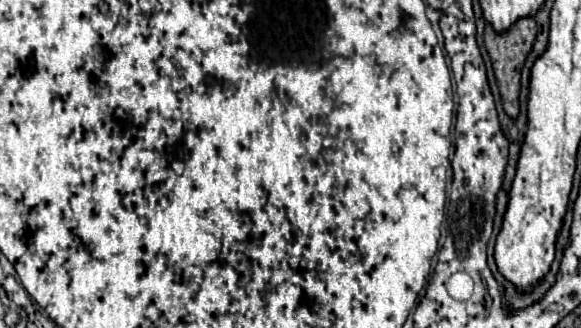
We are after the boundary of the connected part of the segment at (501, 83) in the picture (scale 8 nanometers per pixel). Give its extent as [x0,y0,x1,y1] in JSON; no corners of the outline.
[484,17,536,117]

